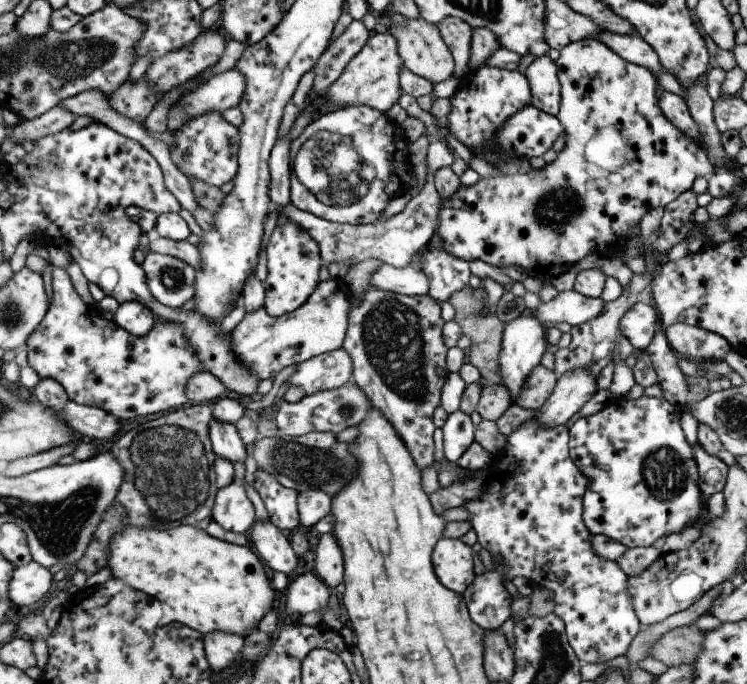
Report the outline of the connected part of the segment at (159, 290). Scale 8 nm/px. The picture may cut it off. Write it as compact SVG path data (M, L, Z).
M143 250L145 259L141 264L148 288L162 304L174 308L183 306L194 296L196 271L178 258Z

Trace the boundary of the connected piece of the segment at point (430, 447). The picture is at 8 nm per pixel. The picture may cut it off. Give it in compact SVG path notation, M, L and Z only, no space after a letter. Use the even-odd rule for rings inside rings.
M369 286L358 302L349 302L348 326L343 340L344 348L352 356L353 383L357 383L369 398L371 405L378 408L408 448L418 470L434 464L434 410L441 406L441 390L446 376L448 347L442 338L444 320L440 316L440 304L428 295L408 296L378 290Z

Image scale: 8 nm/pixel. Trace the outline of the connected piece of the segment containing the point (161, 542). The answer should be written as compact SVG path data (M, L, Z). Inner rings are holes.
M192 525L166 530L123 528L110 538L107 567L112 577L160 602L162 624L186 625L201 635L218 631L245 638L272 611L275 590L252 545L220 540Z

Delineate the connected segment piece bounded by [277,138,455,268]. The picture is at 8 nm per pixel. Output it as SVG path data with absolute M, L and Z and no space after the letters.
M442 138L432 139L428 148L424 187L416 197L412 197L406 203L404 210L385 221L367 225L328 222L312 213L296 208L291 202L286 206L280 206L277 210L278 219L290 221L298 228L306 230L310 234L310 238L318 244L324 265L351 261L354 266L354 264L364 262L367 258L375 258L398 268L407 267L419 248L428 245L438 228L438 216L440 216L442 202L441 196L436 190L434 178L440 168L450 167L454 159L455 156L448 150L448 146Z

